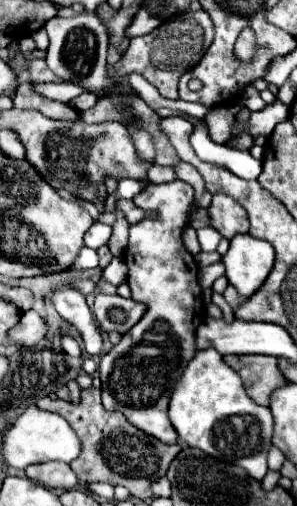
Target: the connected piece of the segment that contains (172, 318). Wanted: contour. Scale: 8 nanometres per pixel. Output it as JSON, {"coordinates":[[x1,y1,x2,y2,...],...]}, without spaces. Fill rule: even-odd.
{"coordinates":[[186,181,172,183,148,183,144,191,134,197,136,207,144,211,152,211,152,217,142,219,140,223,130,227,130,243,124,251,124,261,130,267,128,285,132,289,132,299,146,305,144,317,122,335,120,343,114,345,100,361,100,379,102,379,102,403,108,411,120,411,124,417,138,427,140,431,164,441,178,443,178,433,168,421,168,401,172,397,172,389,178,383,178,377,184,373,188,361,196,355,196,325,204,319,204,301,200,301,200,285,198,285,198,269,194,257,186,251,182,243,182,231,186,227,186,213,192,203,194,189]]}

